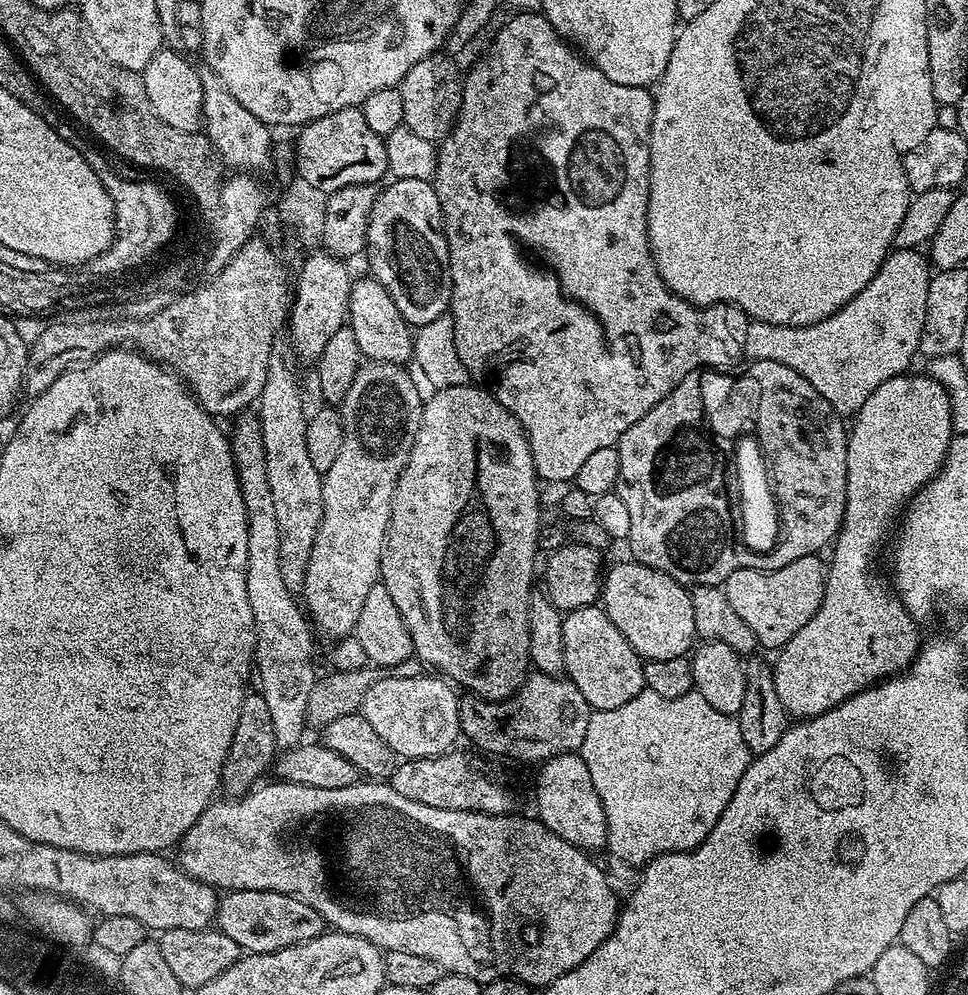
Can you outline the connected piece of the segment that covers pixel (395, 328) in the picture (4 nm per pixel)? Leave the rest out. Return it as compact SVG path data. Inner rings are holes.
M371 275L353 279L348 299L347 327L354 330L358 350L365 361L407 365L413 359L413 325L407 324L394 306L394 298L386 294L386 286L372 279Z

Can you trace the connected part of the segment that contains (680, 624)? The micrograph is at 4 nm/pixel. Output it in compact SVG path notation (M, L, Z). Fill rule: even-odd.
M627 563L616 564L609 572L607 569L602 580L602 607L610 622L622 630L622 638L644 660L688 656L697 639L691 591L662 570Z

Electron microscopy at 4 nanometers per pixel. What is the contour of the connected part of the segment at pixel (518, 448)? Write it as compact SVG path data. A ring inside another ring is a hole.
M469 382L454 386L452 389L435 389L431 393L433 396L424 400L422 418L418 426L418 434L414 434L414 446L410 450L410 458L398 478L398 486L394 486L390 526L386 530L386 542L382 550L379 583L384 584L386 590L390 590L390 598L394 598L394 606L398 606L402 614L402 622L406 622L406 630L410 630L412 651L420 663L435 670L453 685L461 689L464 687L465 693L489 702L499 702L514 695L530 672L528 605L532 603L534 595L532 575L535 572L537 575L538 572L536 556L538 557L538 538L542 527L542 519L540 520L542 484L536 475L528 439L522 426L514 418L514 414L505 410L489 389L487 392L484 388L475 388L474 384Z

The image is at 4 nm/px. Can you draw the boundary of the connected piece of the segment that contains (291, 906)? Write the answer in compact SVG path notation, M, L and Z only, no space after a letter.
M228 890L219 897L216 905L215 927L226 938L234 938L234 942L245 953L277 952L295 944L306 942L310 938L318 938L326 930L324 920L314 910L314 906L306 906L296 896L287 896L281 892L270 890Z

